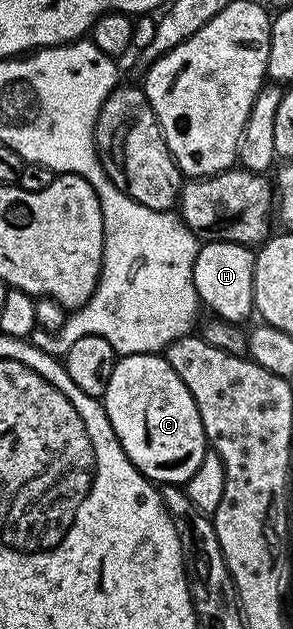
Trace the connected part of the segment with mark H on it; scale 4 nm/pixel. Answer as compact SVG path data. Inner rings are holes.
M207 241L199 245L194 261L194 283L199 303L223 322L242 324L254 309L254 259L255 251L235 242Z

